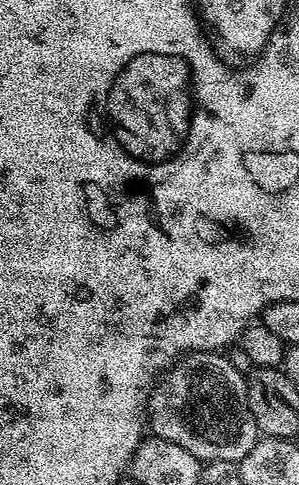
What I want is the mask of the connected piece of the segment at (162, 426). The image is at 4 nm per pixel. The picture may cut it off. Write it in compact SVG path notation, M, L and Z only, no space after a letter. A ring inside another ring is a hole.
M191 351L189 355L183 355L165 372L164 378L157 384L156 395L157 391L158 407L151 406L148 411L149 430L155 436L183 446L201 461L237 464L254 448L260 438L258 426L252 417L252 409L248 409L246 375L233 368L225 354L217 351Z

